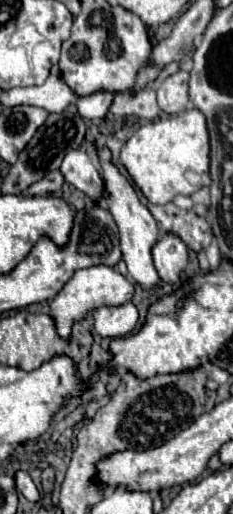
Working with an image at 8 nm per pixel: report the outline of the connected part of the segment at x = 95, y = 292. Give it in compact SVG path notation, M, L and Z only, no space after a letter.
M90 266L84 270L74 272L74 276L66 282L66 286L52 298L50 302L50 316L56 324L58 334L64 340L72 340L72 326L88 316L88 312L94 312L102 306L120 306L124 302L130 302L134 294L134 284L130 284L116 268L110 266Z

